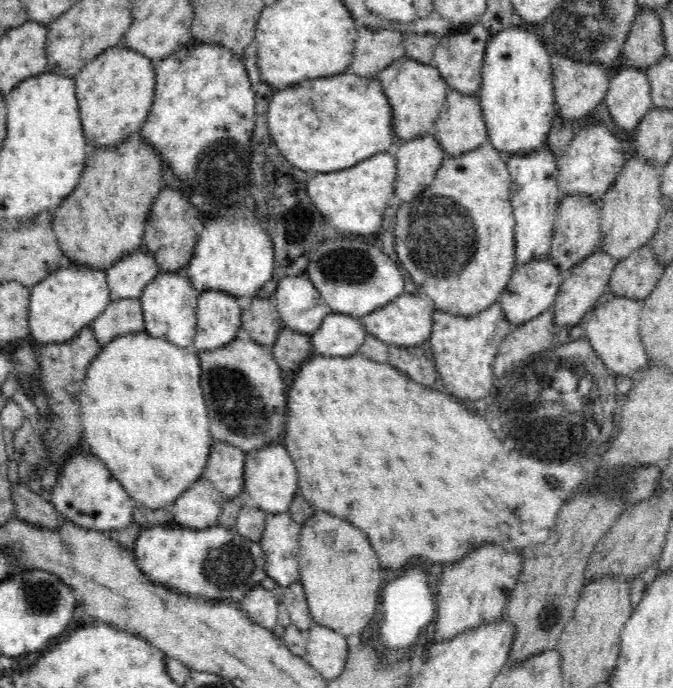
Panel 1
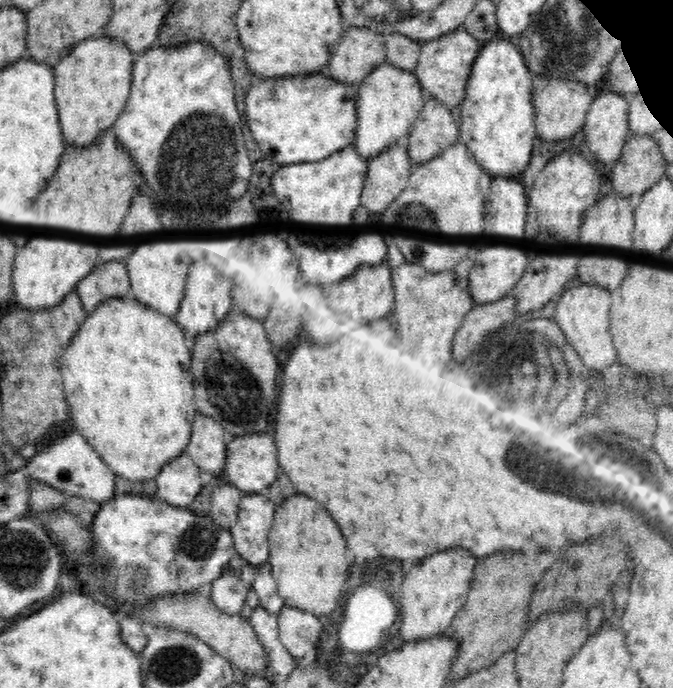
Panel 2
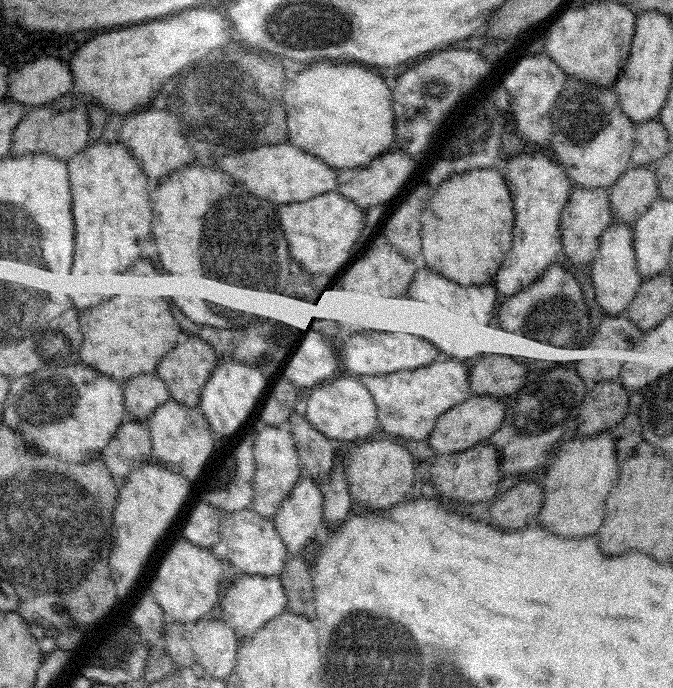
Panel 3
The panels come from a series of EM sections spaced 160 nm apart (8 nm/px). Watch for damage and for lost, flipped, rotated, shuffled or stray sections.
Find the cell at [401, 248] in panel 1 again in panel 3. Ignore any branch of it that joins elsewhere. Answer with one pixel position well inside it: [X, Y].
[465, 233]

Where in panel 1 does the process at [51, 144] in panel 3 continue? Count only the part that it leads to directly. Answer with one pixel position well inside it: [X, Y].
[101, 20]

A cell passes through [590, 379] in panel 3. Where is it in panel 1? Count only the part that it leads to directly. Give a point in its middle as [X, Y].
[630, 212]

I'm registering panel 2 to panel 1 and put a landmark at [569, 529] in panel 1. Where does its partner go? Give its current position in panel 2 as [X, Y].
[543, 518]

